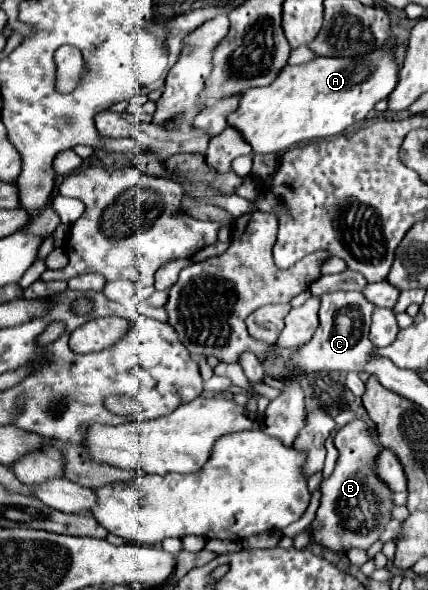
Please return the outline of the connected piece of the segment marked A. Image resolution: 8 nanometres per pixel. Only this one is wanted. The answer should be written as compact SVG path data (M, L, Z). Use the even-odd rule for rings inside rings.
M378 49L362 57L318 57L310 63L284 67L284 71L280 71L280 75L268 87L256 87L252 91L246 91L240 97L238 109L232 111L226 121L252 145L254 153L284 153L298 143L334 137L344 133L352 123L364 121L366 115L374 109L374 105L394 91L396 83L398 65L394 63L392 51Z

